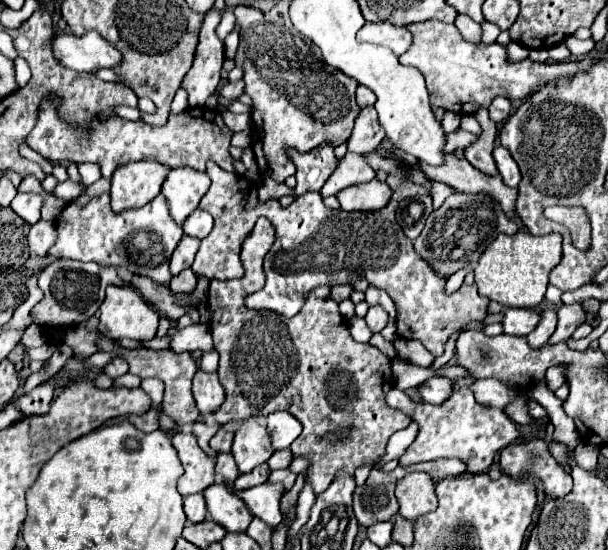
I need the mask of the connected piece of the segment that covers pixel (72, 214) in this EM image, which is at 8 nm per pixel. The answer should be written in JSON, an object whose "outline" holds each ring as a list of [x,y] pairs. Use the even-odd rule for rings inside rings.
{"outline":[[[100,194],[84,206],[78,202],[68,202],[56,220],[56,230],[58,230],[58,238],[56,238],[56,244],[48,250],[50,256],[72,258],[72,260],[80,260],[80,262],[96,262],[100,266],[126,264],[130,254],[124,248],[126,246],[124,240],[128,240],[132,234],[136,234],[136,232],[156,234],[162,244],[162,262],[160,264],[144,264],[136,270],[136,274],[148,276],[160,284],[168,284],[172,280],[172,274],[168,270],[168,260],[182,238],[182,228],[172,220],[172,216],[168,212],[168,204],[162,194],[156,196],[150,204],[142,206],[142,208],[130,208],[120,214],[112,212],[108,194]]]}

